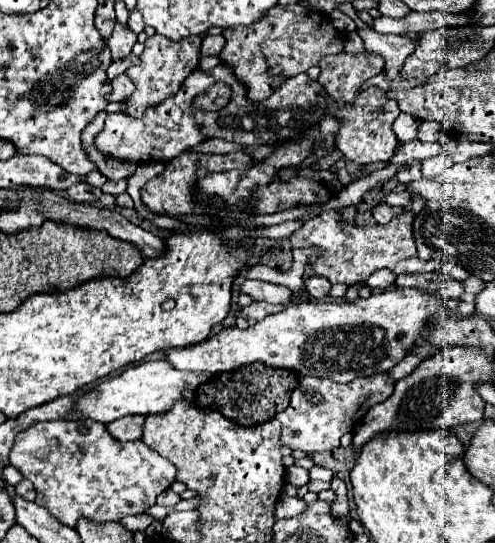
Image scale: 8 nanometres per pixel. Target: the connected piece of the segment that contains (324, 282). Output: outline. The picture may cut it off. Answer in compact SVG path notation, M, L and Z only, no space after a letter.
M312 276L312 278L308 278L304 282L304 286L310 292L310 296L312 298L318 298L318 300L324 298L324 296L328 296L330 294L330 288L332 288L332 284L328 282L328 278L324 278L324 276Z

